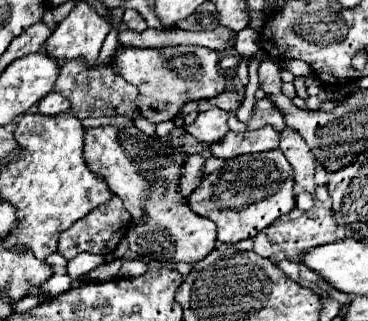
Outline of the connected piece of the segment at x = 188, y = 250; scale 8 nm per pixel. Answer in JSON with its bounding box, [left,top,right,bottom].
[84,126,216,264]

